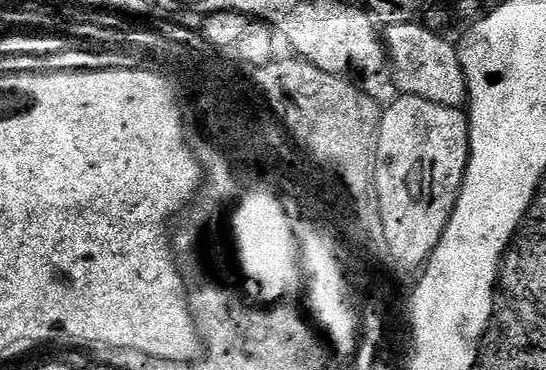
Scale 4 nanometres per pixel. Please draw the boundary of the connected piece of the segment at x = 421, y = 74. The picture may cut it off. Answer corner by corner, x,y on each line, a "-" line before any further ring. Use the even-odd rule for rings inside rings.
413,21
402,25
384,27
382,38
388,52
392,79
401,94
422,97
443,107
463,108
468,99
468,79
460,64
460,52
444,40
443,34
425,27
423,22

